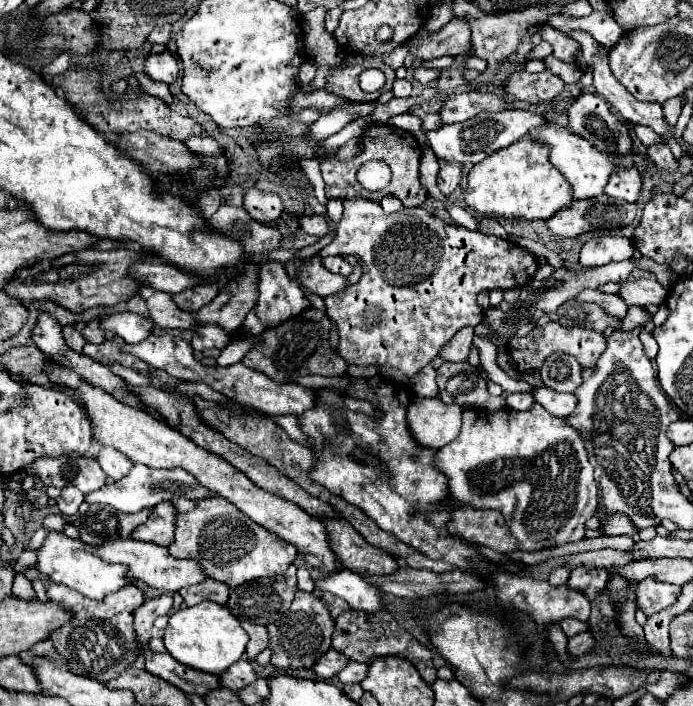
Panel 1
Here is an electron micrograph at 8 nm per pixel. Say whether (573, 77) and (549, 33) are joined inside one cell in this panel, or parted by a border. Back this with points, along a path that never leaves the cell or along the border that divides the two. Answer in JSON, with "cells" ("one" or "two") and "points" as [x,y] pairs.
{"cells":"two","points":[[551,56],[556,57],[556,59],[559,59],[564,63],[575,62]]}

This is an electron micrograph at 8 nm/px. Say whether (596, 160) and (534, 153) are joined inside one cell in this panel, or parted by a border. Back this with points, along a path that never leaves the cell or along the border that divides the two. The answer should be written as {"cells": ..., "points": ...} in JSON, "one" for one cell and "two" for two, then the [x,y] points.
{"cells":"two","points":[[529,136],[534,141],[548,145],[549,160],[569,181],[573,191],[573,200]]}

